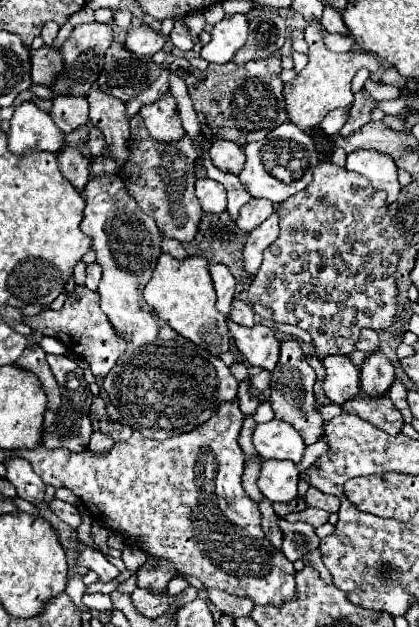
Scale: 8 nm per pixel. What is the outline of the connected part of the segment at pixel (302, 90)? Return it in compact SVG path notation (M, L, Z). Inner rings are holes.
M312 19L312 21L306 23L304 39L310 47L308 65L292 81L288 81L284 85L284 99L286 99L286 107L288 107L288 119L294 125L298 125L302 131L308 131L308 129L316 127L328 111L332 111L336 107L346 107L346 105L352 103L354 95L350 91L350 81L362 67L366 67L368 71L378 71L382 67L374 53L366 53L366 51L332 53L324 45L324 33L326 33L326 29L318 19Z

